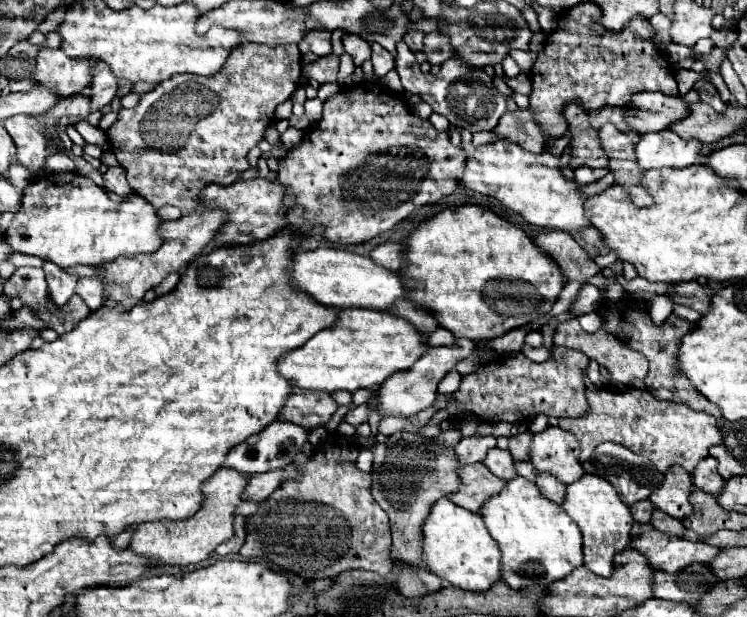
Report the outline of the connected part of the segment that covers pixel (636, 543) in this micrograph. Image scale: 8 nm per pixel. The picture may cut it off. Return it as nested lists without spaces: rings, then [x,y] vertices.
[[[659,530],[641,532],[637,540],[633,540],[629,546],[645,554],[655,570],[665,572],[683,570],[693,562],[711,562],[721,552],[721,548],[717,546],[705,542],[691,542],[683,538],[669,538]]]

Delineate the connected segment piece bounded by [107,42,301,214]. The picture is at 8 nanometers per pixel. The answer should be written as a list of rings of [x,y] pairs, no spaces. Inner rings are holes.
[[[253,42],[241,44],[231,52],[227,64],[215,76],[177,74],[143,94],[135,108],[123,108],[119,120],[107,130],[111,152],[119,166],[125,168],[127,180],[137,194],[149,198],[157,208],[171,204],[181,208],[183,214],[189,214],[199,206],[197,198],[201,198],[201,186],[213,182],[229,186],[241,178],[249,168],[247,152],[263,138],[265,128],[273,122],[275,108],[291,98],[299,80],[301,54],[295,44],[275,48],[257,46]]]

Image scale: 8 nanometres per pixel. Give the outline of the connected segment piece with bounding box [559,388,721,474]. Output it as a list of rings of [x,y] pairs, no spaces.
[[[627,388],[625,392],[587,390],[587,400],[591,406],[589,414],[581,418],[559,420],[559,428],[575,434],[577,440],[581,442],[579,454],[581,462],[585,462],[601,442],[613,440],[617,444],[627,446],[635,454],[647,456],[661,472],[669,470],[669,466],[673,464],[679,464],[691,474],[697,468],[697,462],[709,456],[709,448],[721,444],[721,430],[717,428],[713,416],[705,412],[695,412],[683,404],[661,402],[653,398],[653,394],[649,394],[647,390],[639,388]]]

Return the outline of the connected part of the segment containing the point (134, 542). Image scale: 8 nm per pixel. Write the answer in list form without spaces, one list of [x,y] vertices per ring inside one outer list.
[[[219,468],[217,474],[213,474],[213,478],[209,478],[203,486],[205,502],[197,514],[185,520],[165,518],[157,522],[139,524],[135,528],[129,548],[135,550],[137,554],[159,558],[159,562],[167,566],[187,566],[187,564],[195,564],[209,558],[209,554],[219,544],[223,544],[235,534],[235,510],[243,502],[241,494],[245,492],[247,478],[249,478],[247,474],[237,474],[237,470]]]

